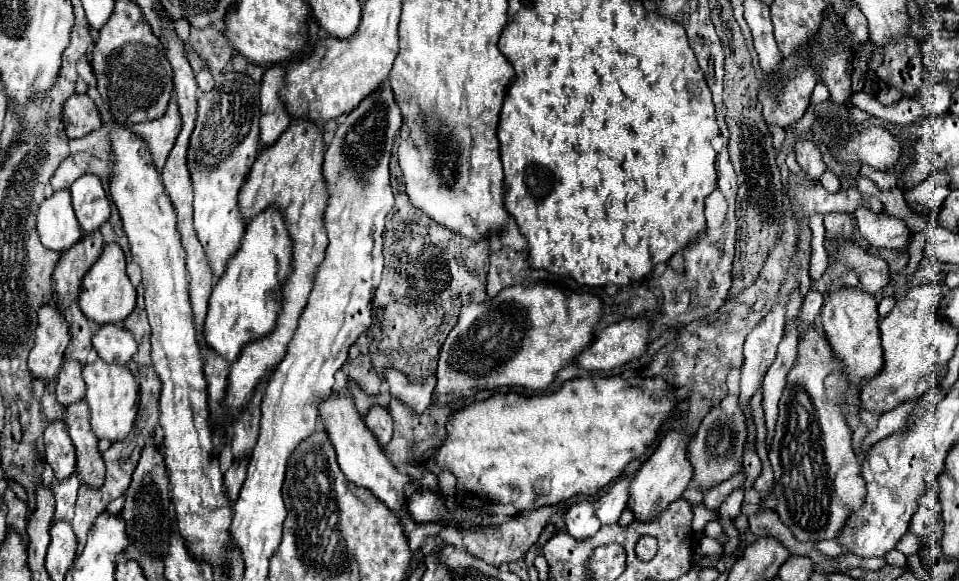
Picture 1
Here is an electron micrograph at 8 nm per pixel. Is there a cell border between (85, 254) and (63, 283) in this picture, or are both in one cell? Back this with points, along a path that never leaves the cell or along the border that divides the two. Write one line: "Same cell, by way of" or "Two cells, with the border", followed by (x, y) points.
Same cell, by way of (66, 262)

